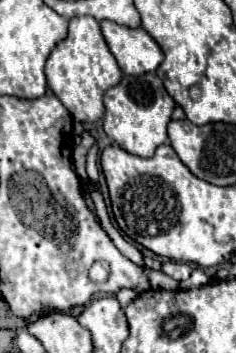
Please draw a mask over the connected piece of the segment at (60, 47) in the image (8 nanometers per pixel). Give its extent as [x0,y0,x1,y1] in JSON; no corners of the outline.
[45,16,123,122]

